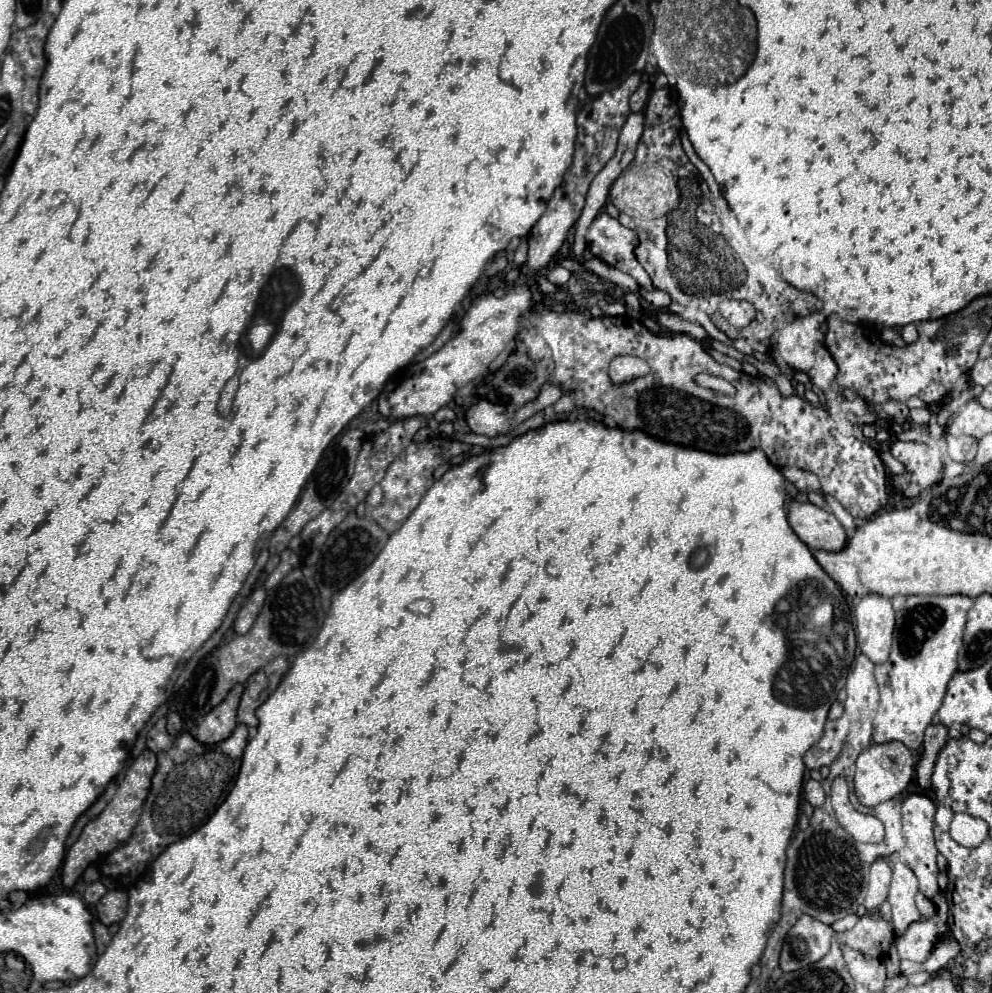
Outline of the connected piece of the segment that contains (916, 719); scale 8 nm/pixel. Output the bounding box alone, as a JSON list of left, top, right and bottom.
[873,596,973,750]

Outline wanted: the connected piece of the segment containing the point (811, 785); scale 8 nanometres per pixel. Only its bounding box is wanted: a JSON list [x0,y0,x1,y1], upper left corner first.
[803,780,825,808]

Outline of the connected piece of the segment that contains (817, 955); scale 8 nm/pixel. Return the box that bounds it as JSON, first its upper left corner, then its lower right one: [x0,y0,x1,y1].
[781,914,833,972]

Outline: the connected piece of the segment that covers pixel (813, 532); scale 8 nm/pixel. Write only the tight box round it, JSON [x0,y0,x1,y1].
[791,502,847,552]

